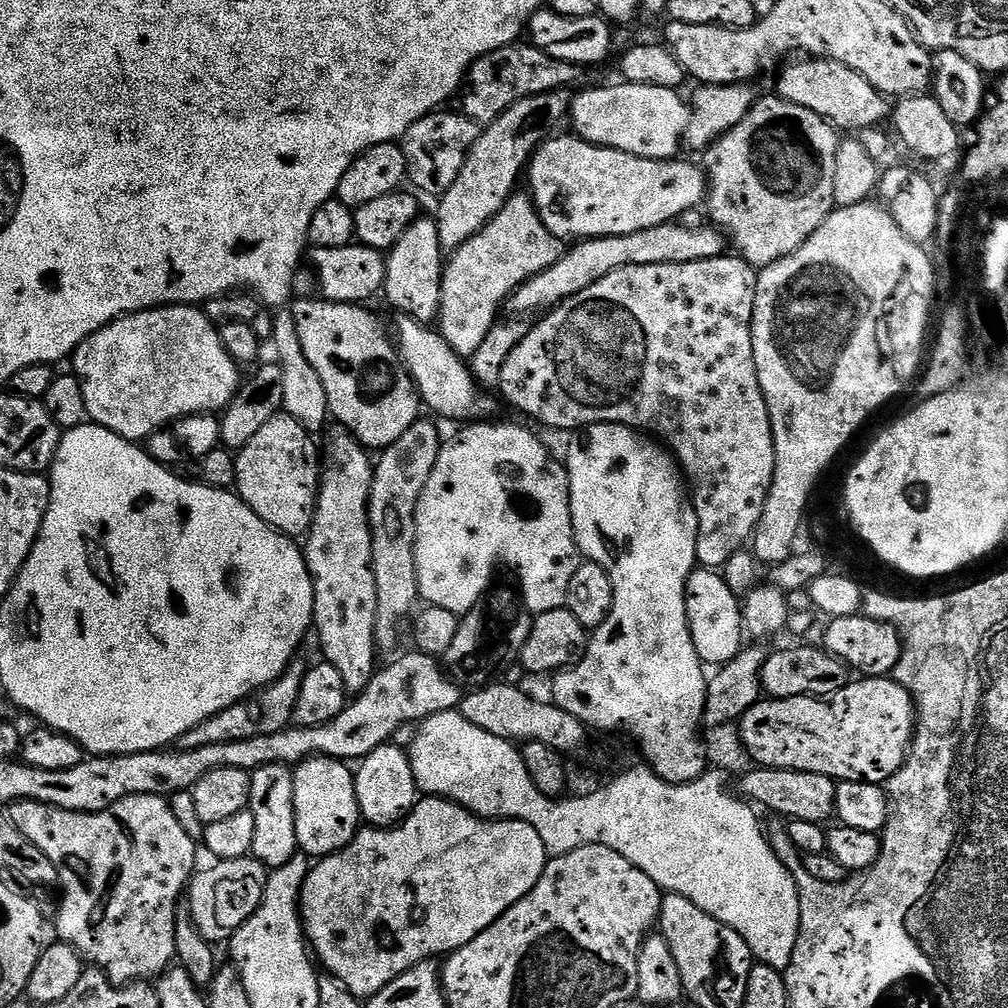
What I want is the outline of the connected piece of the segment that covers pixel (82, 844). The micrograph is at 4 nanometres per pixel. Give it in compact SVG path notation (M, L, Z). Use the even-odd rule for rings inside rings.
M127 796L101 812L71 812L42 802L18 800L7 809L6 815L58 870L64 897L56 916L56 932L63 943L69 944L117 986L155 981L155 976L174 964L176 910L197 871L198 844L182 830L165 797Z

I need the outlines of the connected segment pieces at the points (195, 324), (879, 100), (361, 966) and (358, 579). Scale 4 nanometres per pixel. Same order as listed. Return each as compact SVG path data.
M170 304L159 308L148 308L144 312L132 312L128 316L122 316L119 320L114 320L107 324L102 330L98 330L90 338L86 338L80 343L74 353L76 368L74 375L79 378L82 386L82 394L86 398L86 410L88 411L88 420L94 424L101 424L106 430L118 434L124 440L133 442L147 441L153 432L182 419L184 416L199 416L201 414L216 414L227 408L230 401L240 390L242 383L241 365L236 364L226 354L226 346L222 346L220 329L199 307L190 304Z
M815 58L801 59L801 64L792 64L780 76L775 91L781 100L789 100L798 106L806 106L806 110L814 110L826 122L830 122L844 134L858 134L864 128L874 128L884 123L890 116L890 100L883 92L877 90L862 74L850 70L850 66L842 66L842 62L818 60Z
M424 798L399 824L391 828L365 827L356 833L353 840L341 852L317 859L309 867L308 877L304 879L304 884L300 888L298 913L307 943L314 953L319 967L321 969L324 967L323 971L334 977L335 980L341 980L355 996L367 998L378 994L378 990L382 990L382 986L394 982L394 978L398 978L398 974L410 970L410 966L423 960L447 957L449 952L456 952L462 946L474 942L474 938L478 934L482 934L482 930L490 927L503 912L510 910L510 906L514 906L523 896L530 894L530 890L534 890L538 878L542 878L549 859L546 854L546 846L542 846L542 838L538 838L538 830L534 830L534 826L530 826L526 822L481 820L479 816L466 811L461 804L456 804L453 800Z
M336 430L329 438L328 456L326 452L320 474L320 492L316 496L316 513L302 544L314 586L314 636L320 639L323 659L338 670L344 689L350 694L366 690L378 671L378 586L374 582L372 527L368 521L374 460L367 455L371 456L347 431Z

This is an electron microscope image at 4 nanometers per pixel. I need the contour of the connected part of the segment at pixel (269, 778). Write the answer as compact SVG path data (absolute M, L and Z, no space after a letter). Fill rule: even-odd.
M286 764L262 766L251 773L252 799L250 807L254 814L254 846L250 856L268 870L286 866L286 862L290 862L290 858L298 855L292 773L293 769Z

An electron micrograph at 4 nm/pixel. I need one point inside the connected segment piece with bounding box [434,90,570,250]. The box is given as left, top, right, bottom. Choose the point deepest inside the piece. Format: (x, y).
(499, 155)

